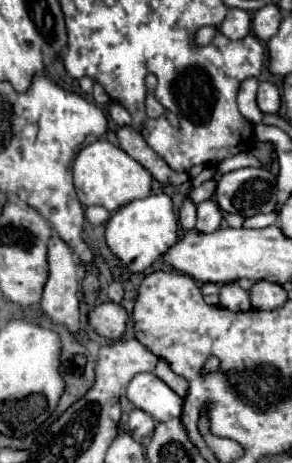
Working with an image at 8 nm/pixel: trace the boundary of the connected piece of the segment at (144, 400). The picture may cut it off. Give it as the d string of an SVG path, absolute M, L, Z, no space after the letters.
M153 373L135 375L129 383L127 397L135 407L149 413L155 421L179 417L183 409L183 399Z

